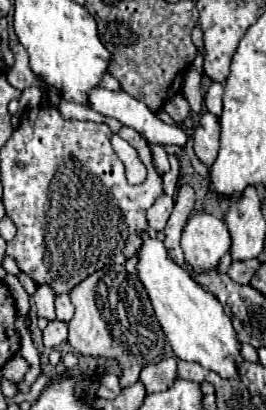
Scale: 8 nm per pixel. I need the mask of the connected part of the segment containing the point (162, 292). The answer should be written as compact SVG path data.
M147 233L143 235L143 247L139 251L137 275L149 293L155 317L159 319L173 353L183 361L195 361L203 369L215 371L223 379L239 379L239 367L245 359L241 355L237 333L231 325L231 317L211 293L189 277L187 271L167 259L165 245L151 239Z

